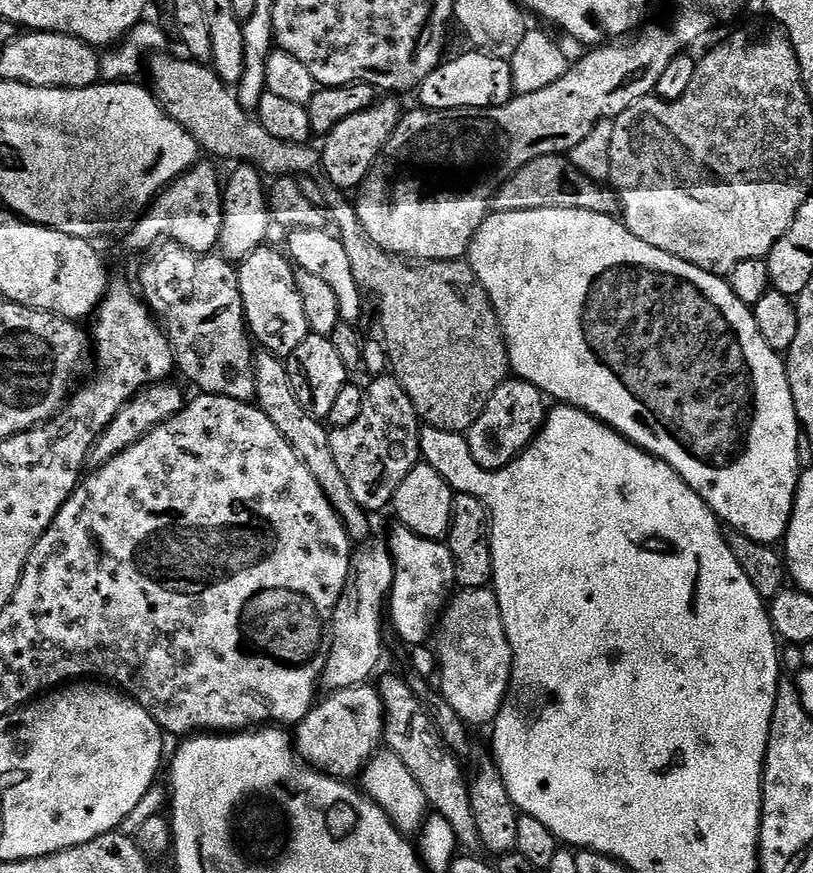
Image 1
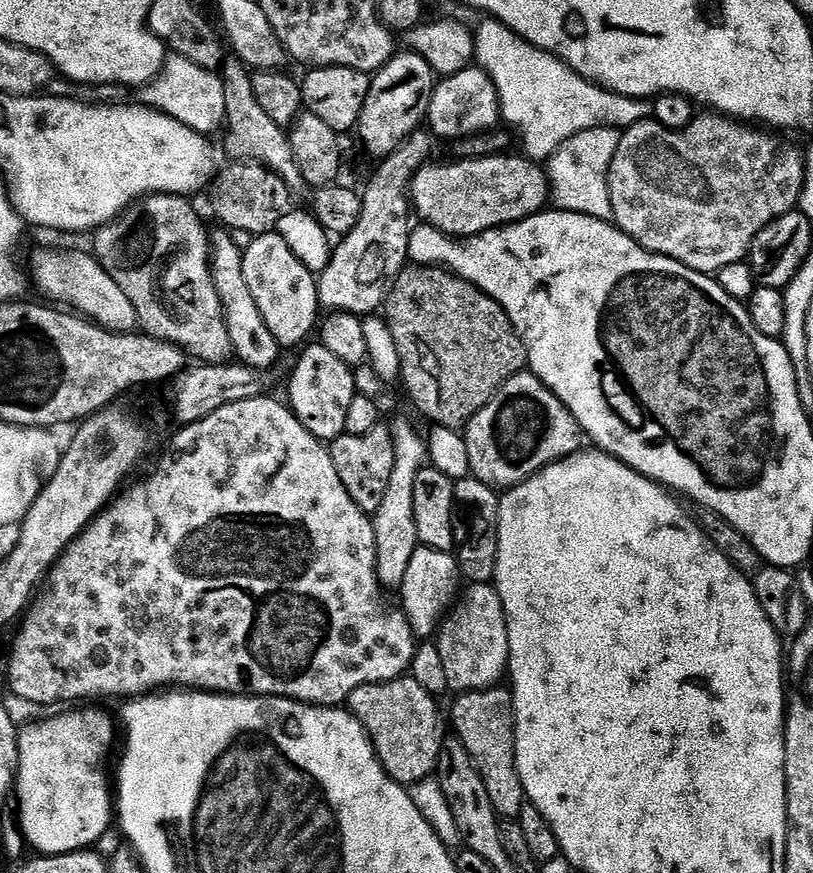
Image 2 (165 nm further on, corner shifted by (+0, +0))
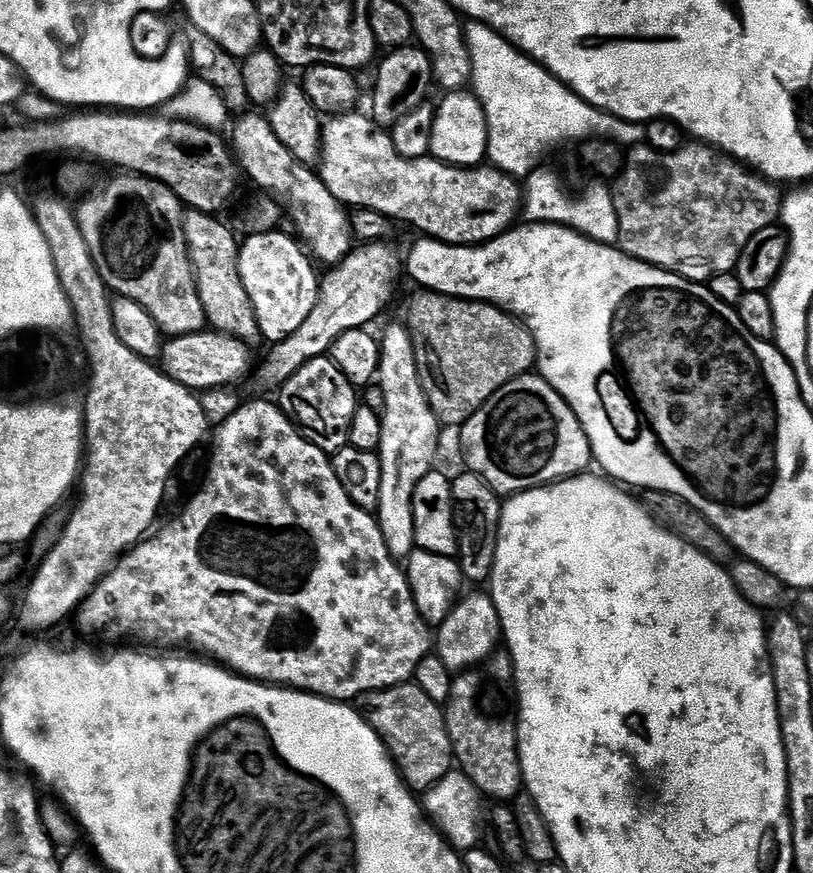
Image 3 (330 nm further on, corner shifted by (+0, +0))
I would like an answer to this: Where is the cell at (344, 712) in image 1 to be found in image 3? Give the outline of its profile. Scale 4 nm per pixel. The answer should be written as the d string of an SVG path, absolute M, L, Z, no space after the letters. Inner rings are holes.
M415 682L367 692L362 698L362 704L368 723L384 741L409 788L433 788L446 773L453 771L453 746L445 709L429 698Z

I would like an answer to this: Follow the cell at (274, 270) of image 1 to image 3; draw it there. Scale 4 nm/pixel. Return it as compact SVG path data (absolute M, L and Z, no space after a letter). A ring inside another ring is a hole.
M273 230L249 236L240 244L242 286L246 286L246 294L250 294L260 336L268 342L290 338L290 334L310 318L310 310L314 310L314 302L318 302L321 277L312 269L309 253L293 240L284 230Z

